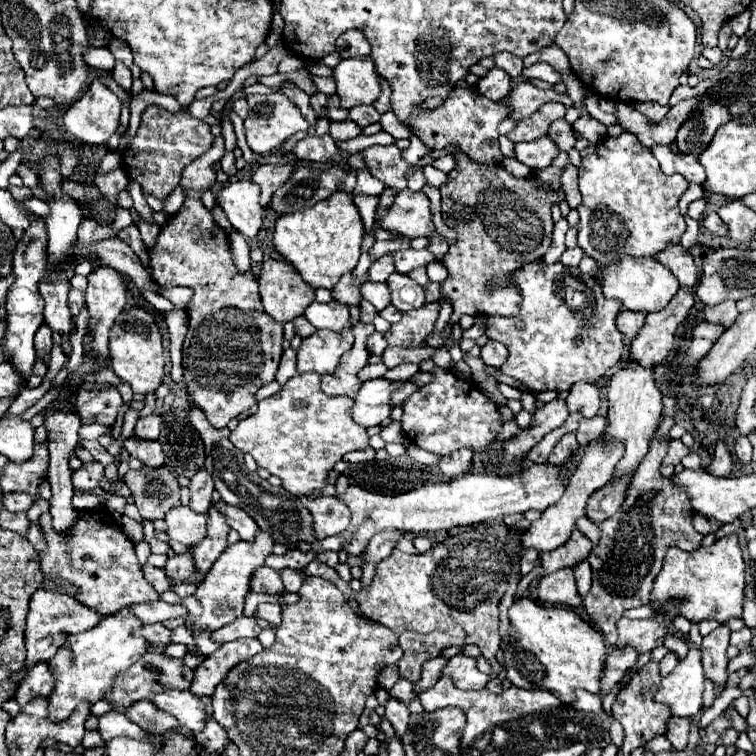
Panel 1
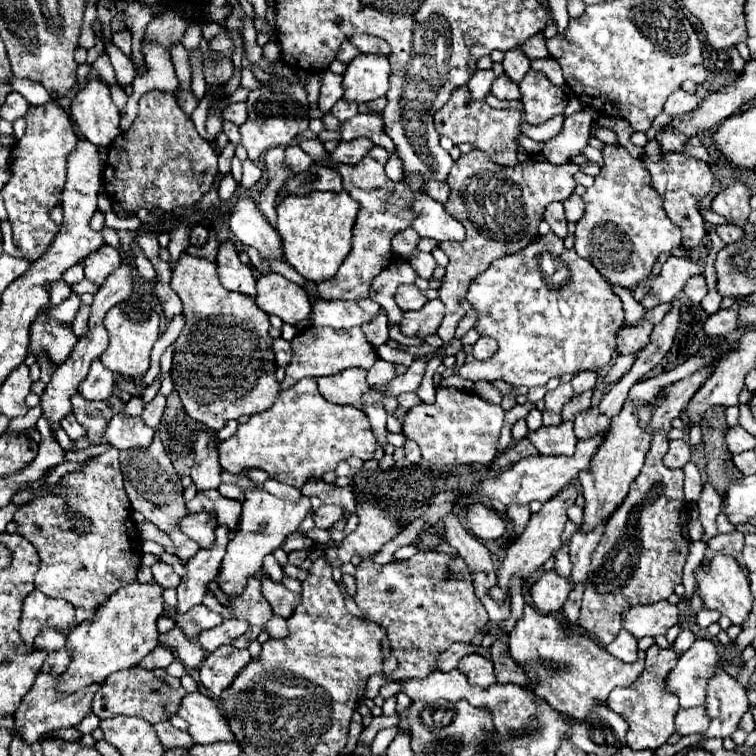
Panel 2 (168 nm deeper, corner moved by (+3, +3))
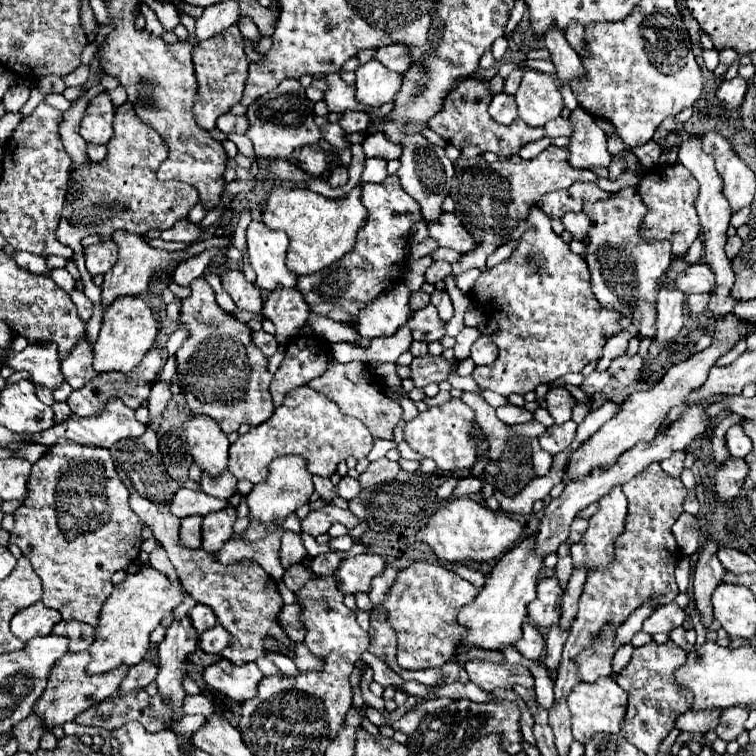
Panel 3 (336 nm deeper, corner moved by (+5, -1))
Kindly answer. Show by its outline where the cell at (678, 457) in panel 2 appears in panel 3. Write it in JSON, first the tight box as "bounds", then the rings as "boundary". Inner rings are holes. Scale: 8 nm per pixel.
{"bounds":[660,451,686,477],"boundary":[[[676,451],[670,459],[664,459],[660,465],[662,465],[662,469],[664,469],[668,475],[680,477],[680,473],[682,473],[682,469],[684,469],[684,457],[686,457],[684,451]]]}

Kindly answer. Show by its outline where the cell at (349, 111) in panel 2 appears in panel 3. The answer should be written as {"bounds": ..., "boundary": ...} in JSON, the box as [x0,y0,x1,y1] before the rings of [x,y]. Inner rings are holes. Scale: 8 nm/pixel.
{"bounds":[340,111,372,133],"boundary":[[[346,111],[344,117],[340,119],[340,125],[346,133],[364,133],[370,127],[372,119],[368,113],[358,113],[358,111]]]}

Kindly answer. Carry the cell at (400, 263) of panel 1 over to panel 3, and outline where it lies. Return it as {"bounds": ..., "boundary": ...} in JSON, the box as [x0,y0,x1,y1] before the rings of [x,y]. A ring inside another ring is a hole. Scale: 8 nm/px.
{"bounds":[426,261,452,285],"boundary":[[[434,261],[434,263],[432,263],[432,267],[426,271],[426,281],[434,285],[436,281],[446,279],[450,273],[452,273],[452,265],[450,265],[450,263],[444,263],[444,261]]]}

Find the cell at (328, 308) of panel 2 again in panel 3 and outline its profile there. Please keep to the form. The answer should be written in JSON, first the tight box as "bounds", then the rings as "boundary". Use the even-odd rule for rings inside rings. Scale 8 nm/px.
{"bounds":[356,283,412,339],"boundary":[[[398,283],[392,289],[384,291],[360,311],[356,331],[368,339],[394,335],[408,323],[412,315],[408,299],[410,291],[404,283]]]}

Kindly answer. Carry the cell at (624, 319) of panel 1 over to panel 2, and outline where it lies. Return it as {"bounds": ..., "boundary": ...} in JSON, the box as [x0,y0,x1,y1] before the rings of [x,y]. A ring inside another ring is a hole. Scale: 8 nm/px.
{"bounds":[616,319,654,353],"boundary":[[[646,319],[638,321],[636,325],[622,325],[618,335],[616,335],[618,353],[636,353],[636,351],[644,349],[650,341],[652,327],[654,325],[648,323]]]}

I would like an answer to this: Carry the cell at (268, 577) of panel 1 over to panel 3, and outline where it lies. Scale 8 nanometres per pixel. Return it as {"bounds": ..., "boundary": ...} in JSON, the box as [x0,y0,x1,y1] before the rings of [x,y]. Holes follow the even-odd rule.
{"bounds":[280,605,306,643],"boundary":[[[284,605],[280,611],[280,625],[294,643],[304,643],[306,635],[306,627],[302,627],[300,613],[302,609],[298,605]]]}

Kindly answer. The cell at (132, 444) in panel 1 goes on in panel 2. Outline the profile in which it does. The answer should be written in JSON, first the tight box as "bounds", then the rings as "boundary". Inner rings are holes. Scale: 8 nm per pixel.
{"bounds":[104,415,154,451],"boundary":[[[114,415],[108,423],[104,439],[112,443],[118,451],[148,447],[152,443],[154,429],[144,425],[140,417],[130,415]]]}

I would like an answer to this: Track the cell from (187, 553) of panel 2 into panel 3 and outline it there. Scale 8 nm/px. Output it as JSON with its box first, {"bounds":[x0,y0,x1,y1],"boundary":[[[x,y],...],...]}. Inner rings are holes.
{"bounds":[180,515,202,549],"boundary":[[[190,515],[186,519],[182,519],[182,527],[180,527],[180,543],[184,547],[196,549],[200,547],[200,539],[202,539],[202,515]]]}

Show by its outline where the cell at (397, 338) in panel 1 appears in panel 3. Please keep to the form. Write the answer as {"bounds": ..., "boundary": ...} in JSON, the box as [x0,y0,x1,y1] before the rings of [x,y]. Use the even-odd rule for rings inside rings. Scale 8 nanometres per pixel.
{"bounds":[408,305,444,341],"boundary":[[[426,305],[420,311],[414,311],[408,327],[412,329],[412,337],[416,341],[438,341],[444,337],[444,321],[438,317],[438,309],[434,305]]]}

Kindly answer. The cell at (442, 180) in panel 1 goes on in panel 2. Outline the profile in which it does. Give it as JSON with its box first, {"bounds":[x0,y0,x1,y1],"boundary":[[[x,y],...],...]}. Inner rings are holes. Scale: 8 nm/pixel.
{"bounds":[426,179,450,203],"boundary":[[[432,179],[432,183],[428,183],[428,187],[426,187],[426,193],[428,193],[432,199],[436,199],[436,201],[444,203],[444,201],[448,199],[450,189],[448,189],[448,185],[446,185],[446,183],[436,183],[436,181]]]}

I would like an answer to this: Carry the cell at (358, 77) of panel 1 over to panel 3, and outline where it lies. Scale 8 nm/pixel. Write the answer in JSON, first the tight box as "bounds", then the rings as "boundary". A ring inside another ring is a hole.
{"bounds":[356,61,402,107],"boundary":[[[368,61],[356,69],[356,97],[370,107],[382,107],[390,103],[402,87],[402,75],[382,67],[378,61]]]}

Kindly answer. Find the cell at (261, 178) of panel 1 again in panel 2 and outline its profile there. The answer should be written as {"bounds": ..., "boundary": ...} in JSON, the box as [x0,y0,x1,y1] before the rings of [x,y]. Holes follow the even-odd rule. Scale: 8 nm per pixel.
{"bounds":[284,145,312,173],"boundary":[[[288,145],[286,149],[286,157],[284,157],[284,165],[292,171],[292,173],[300,173],[306,171],[312,163],[312,159],[298,147],[298,145]]]}

